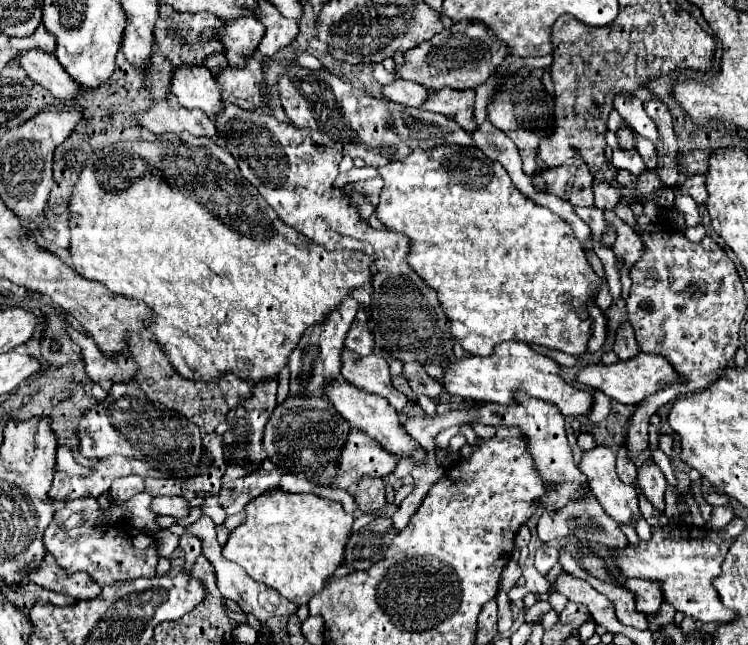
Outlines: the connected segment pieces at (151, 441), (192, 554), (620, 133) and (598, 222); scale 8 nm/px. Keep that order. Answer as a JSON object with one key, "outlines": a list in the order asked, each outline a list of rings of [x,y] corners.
{"outlines":[[[[137,382],[113,384],[107,398],[97,402],[79,420],[79,452],[87,458],[101,460],[109,454],[123,454],[145,462],[147,466],[163,472],[195,474],[201,462],[201,432],[183,414],[151,402]]],[[[183,534],[179,536],[179,548],[185,552],[185,566],[187,570],[191,570],[191,564],[197,560],[197,556],[201,554],[201,542],[199,538],[193,538],[191,534]]],[[[623,122],[623,126],[617,130],[617,140],[619,140],[619,148],[621,150],[637,150],[637,142],[633,138],[633,128],[629,126],[629,122]]],[[[575,208],[577,216],[589,224],[593,236],[597,240],[601,240],[601,232],[605,230],[605,218],[603,218],[603,212],[597,210],[597,208]]]]}

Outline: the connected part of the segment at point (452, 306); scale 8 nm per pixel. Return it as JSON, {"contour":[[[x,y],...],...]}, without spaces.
{"contour":[[[443,144],[443,146],[429,148],[429,150],[417,148],[409,156],[401,158],[401,160],[393,160],[387,166],[379,168],[379,174],[385,182],[385,186],[381,190],[381,198],[379,198],[379,204],[375,208],[375,216],[379,218],[379,222],[385,228],[389,228],[393,232],[401,232],[411,240],[411,246],[409,246],[409,252],[407,252],[405,260],[421,276],[425,286],[437,290],[437,300],[439,300],[439,306],[441,306],[443,314],[449,320],[451,336],[461,344],[461,348],[465,348],[469,354],[489,356],[493,352],[495,344],[503,342],[503,340],[519,340],[519,342],[527,342],[527,344],[541,344],[541,346],[561,350],[561,352],[567,352],[567,354],[573,354],[573,356],[581,356],[585,352],[587,340],[591,336],[591,318],[587,316],[587,298],[589,298],[591,292],[599,292],[603,280],[589,266],[589,262],[585,258],[585,252],[583,252],[579,240],[575,238],[571,226],[565,224],[565,220],[561,220],[551,210],[531,202],[529,198],[525,198],[511,184],[511,178],[509,178],[507,170],[501,164],[489,160],[479,148]]]}

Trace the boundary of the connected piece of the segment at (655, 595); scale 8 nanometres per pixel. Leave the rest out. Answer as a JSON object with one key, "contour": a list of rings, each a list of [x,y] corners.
{"contour":[[[633,578],[633,582],[625,582],[627,588],[631,588],[637,596],[637,612],[645,614],[645,616],[653,616],[659,612],[661,608],[661,588],[657,586],[657,582],[645,582],[645,580],[637,580]]]}

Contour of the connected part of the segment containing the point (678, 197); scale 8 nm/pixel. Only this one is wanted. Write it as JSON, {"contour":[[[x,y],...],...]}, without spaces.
{"contour":[[[673,186],[673,192],[675,192],[675,208],[685,216],[685,226],[687,226],[687,228],[699,226],[699,224],[701,224],[701,218],[699,218],[697,202],[695,202],[689,194],[679,194],[677,188],[679,188],[679,186]]]}

